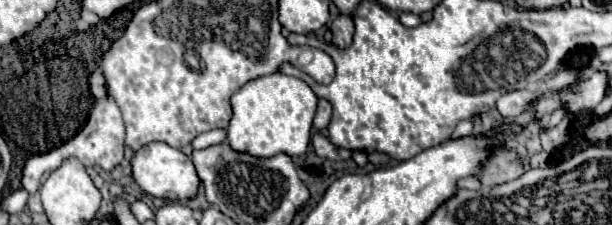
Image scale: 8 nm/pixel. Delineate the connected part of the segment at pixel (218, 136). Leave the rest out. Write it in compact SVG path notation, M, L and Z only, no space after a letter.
M210 130L210 132L196 136L192 146L194 146L194 150L202 150L202 148L208 148L208 146L214 146L214 144L222 144L226 138L228 138L226 130Z

